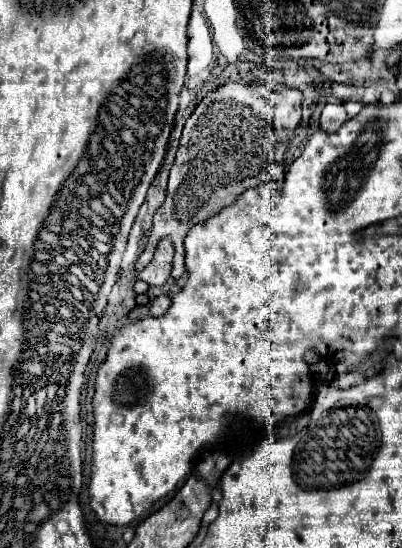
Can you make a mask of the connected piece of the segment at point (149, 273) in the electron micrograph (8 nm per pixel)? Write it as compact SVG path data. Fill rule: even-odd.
M161 239L157 243L153 261L139 271L139 279L143 279L149 285L165 285L171 277L171 263L173 263L173 243L167 239Z

